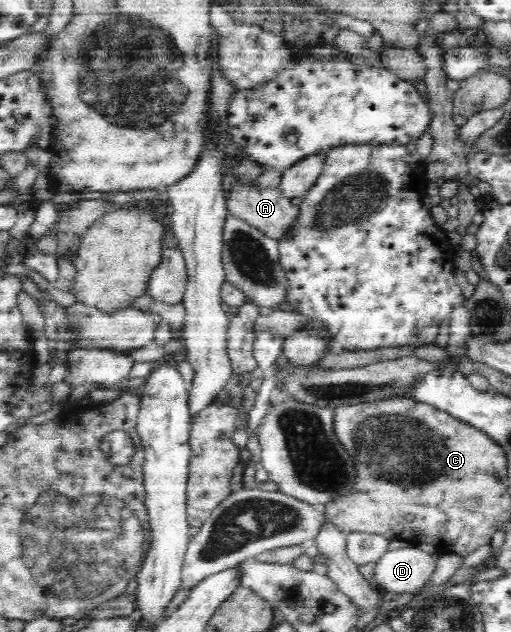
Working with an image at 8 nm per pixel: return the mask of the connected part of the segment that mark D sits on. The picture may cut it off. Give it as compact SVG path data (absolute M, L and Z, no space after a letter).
M402 546L379 557L375 562L374 579L380 591L414 593L432 577L436 562L436 555L430 555L418 546Z

